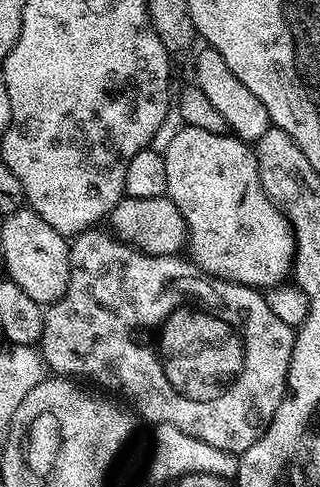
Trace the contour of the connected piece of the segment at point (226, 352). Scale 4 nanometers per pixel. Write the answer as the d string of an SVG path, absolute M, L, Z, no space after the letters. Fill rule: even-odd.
M102 227L85 229L85 231L77 234L77 236L69 242L70 278L68 279L68 287L64 291L62 298L55 301L52 305L45 306L45 313L43 315L44 327L40 350L42 349L42 357L46 360L47 367L50 368L49 372L64 378L69 378L71 375L78 379L87 377L88 380L95 381L96 384L103 385L106 389L119 389L119 391L131 401L129 404L133 406L137 416L141 418L141 420L143 417L146 421L154 421L153 424L155 426L171 425L172 427L180 427L180 431L184 431L193 437L199 437L204 443L212 443L212 447L220 447L225 453L240 455L248 447L252 447L252 443L256 443L260 439L260 435L268 427L272 415L276 415L276 407L280 407L282 398L287 396L286 376L288 375L290 360L292 359L295 330L288 323L284 323L284 319L280 319L280 315L276 315L276 311L272 311L272 307L268 307L265 296L263 296L259 290L251 289L249 285L238 285L236 282L228 281L224 277L213 277L211 273L205 273L200 266L195 265L193 261L182 255L169 257L168 255L145 253L145 251L140 248L126 244L125 241L119 241L113 232L107 231L105 228L103 229L104 230L102 230ZM164 287L174 287L174 289L182 289L182 291L188 291L188 289L190 289L190 291L194 291L194 295L196 295L196 293L198 293L198 295L210 295L210 305L212 305L212 307L214 307L214 305L220 305L220 307L218 307L218 317L224 317L224 319L230 319L230 321L232 321L230 325L212 327L212 337L214 337L214 347L212 347L212 379L214 379L214 381L212 381L212 389L208 391L210 395L208 395L208 397L198 395L198 401L196 401L196 403L190 401L190 399L186 399L184 395L182 395L182 397L176 395L172 389L166 387L166 379L164 379L164 375L160 373L160 369L158 369L156 361L152 359L152 355L146 357L146 355L144 355L146 351L134 347L134 345L126 339L126 321L120 321L120 319L126 319L126 317L122 317L122 315L126 315L126 289L164 289Z

